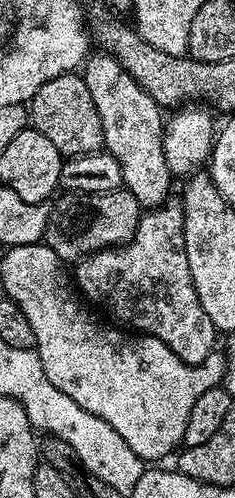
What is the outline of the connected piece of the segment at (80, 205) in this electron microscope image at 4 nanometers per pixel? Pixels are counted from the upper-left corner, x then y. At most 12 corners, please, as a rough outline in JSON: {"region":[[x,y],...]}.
{"region":[[125,189],[62,193],[44,242],[63,261],[127,243],[144,208]]}

